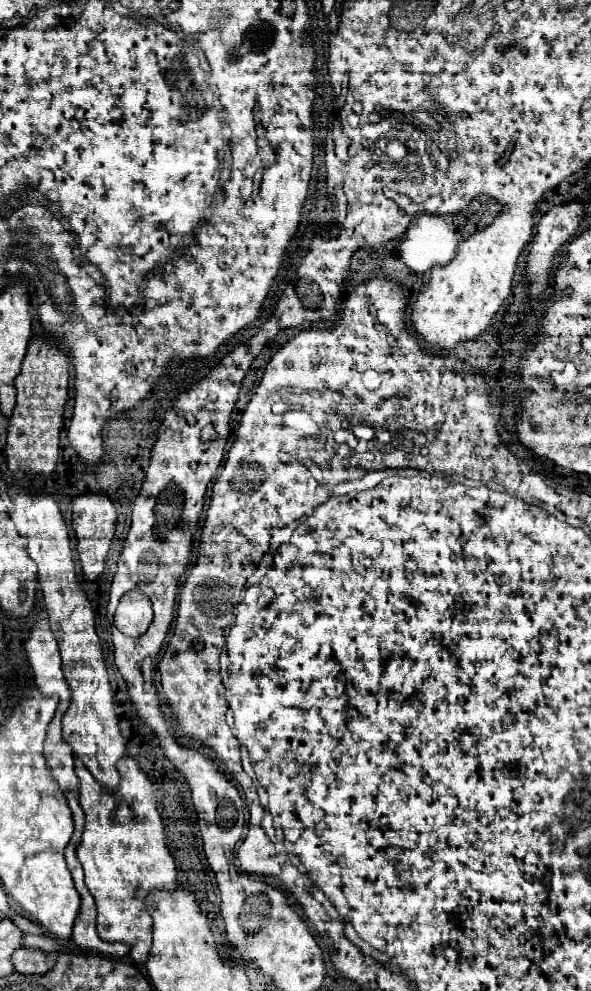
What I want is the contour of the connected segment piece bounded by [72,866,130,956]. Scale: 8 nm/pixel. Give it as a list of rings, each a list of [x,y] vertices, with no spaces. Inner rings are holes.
[[[82,866],[74,868],[72,870],[72,878],[76,882],[76,890],[82,898],[82,904],[80,904],[80,912],[74,920],[74,932],[72,932],[72,942],[78,946],[78,948],[84,948],[84,950],[92,950],[96,954],[126,954],[130,952],[130,946],[128,944],[122,944],[122,942],[104,942],[100,940],[98,932],[96,932],[96,906],[94,906],[94,898],[92,894],[88,892],[86,884],[84,884],[84,872],[82,872]]]

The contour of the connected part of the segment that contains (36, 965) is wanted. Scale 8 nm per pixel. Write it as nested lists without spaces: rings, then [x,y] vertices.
[[[18,948],[12,956],[12,964],[14,964],[14,970],[20,974],[44,974],[44,972],[48,972],[46,954],[40,950]]]

